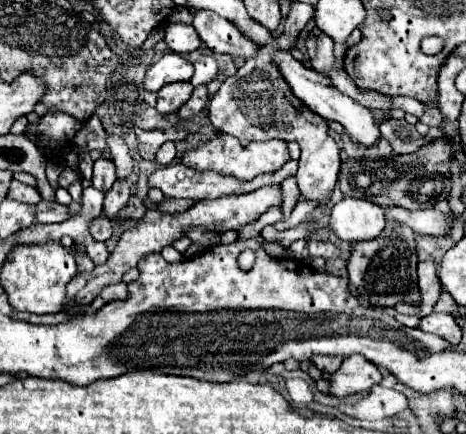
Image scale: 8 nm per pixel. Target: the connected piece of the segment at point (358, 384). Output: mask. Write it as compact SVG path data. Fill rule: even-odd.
M350 355L342 361L340 369L330 377L330 395L346 397L354 393L366 393L382 381L382 371L366 361L362 355Z

